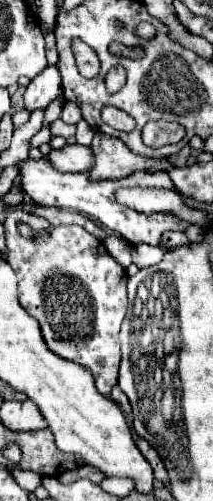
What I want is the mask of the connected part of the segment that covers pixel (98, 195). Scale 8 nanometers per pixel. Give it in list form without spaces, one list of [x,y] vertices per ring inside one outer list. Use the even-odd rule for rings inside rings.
[[[25,159],[17,163],[19,169],[19,187],[25,195],[29,195],[37,205],[41,207],[59,207],[59,209],[71,209],[77,213],[83,213],[87,217],[99,219],[107,229],[115,231],[117,235],[125,237],[129,243],[149,243],[159,245],[163,231],[185,231],[189,223],[179,221],[177,217],[165,215],[165,213],[153,213],[153,215],[141,215],[129,207],[123,207],[115,201],[115,189],[119,187],[175,187],[167,173],[149,173],[149,171],[137,171],[125,179],[115,181],[89,181],[85,173],[59,173],[55,171],[49,161],[45,159]]]

